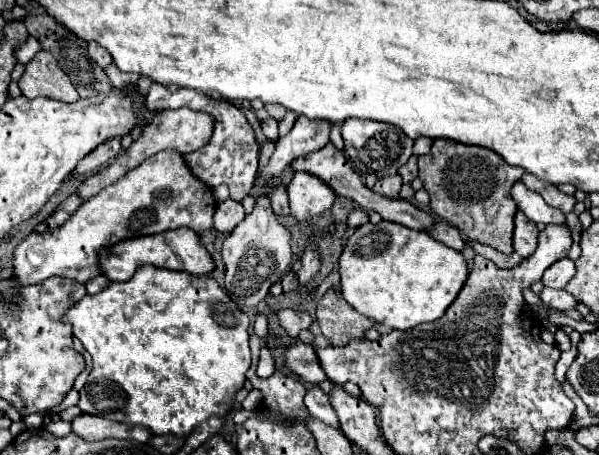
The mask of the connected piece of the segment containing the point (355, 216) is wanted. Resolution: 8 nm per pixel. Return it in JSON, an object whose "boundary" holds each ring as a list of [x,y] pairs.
{"boundary":[[[355,208],[351,214],[349,214],[349,218],[347,218],[347,226],[349,228],[359,228],[359,226],[363,226],[365,222],[369,222],[369,216],[367,216],[367,212],[365,210],[361,210],[361,208]]]}

